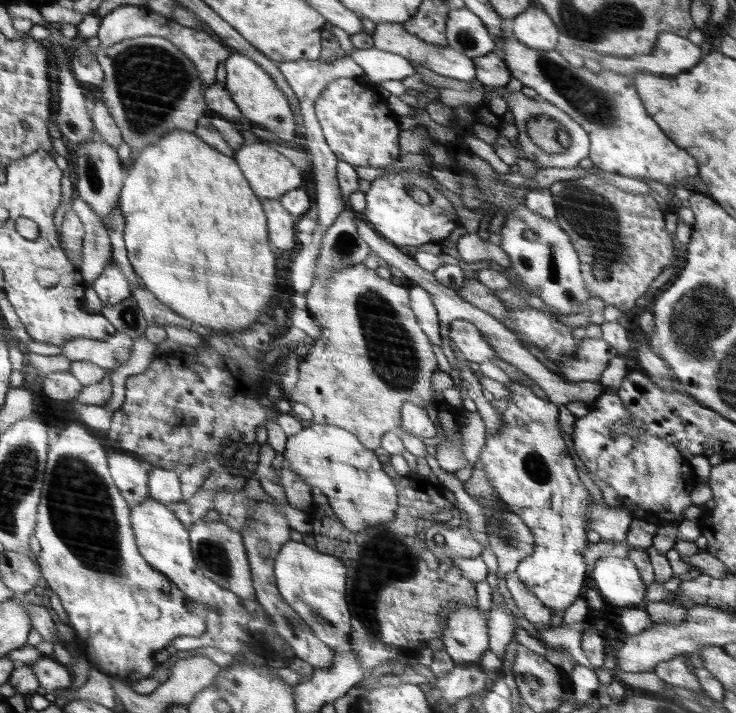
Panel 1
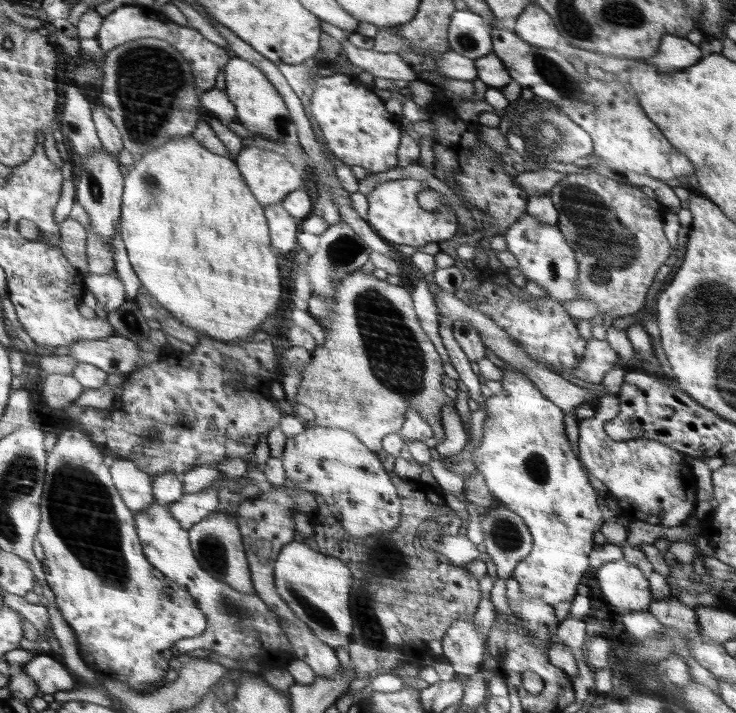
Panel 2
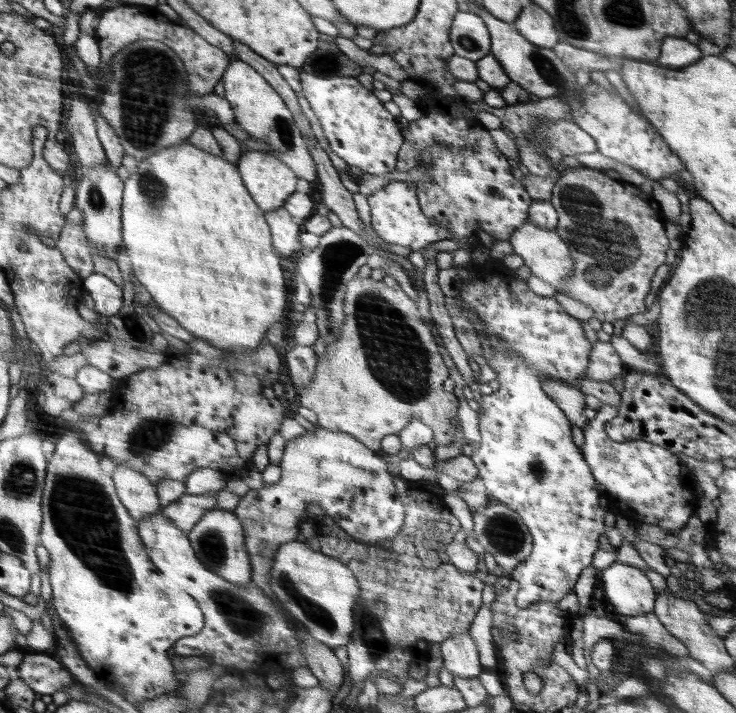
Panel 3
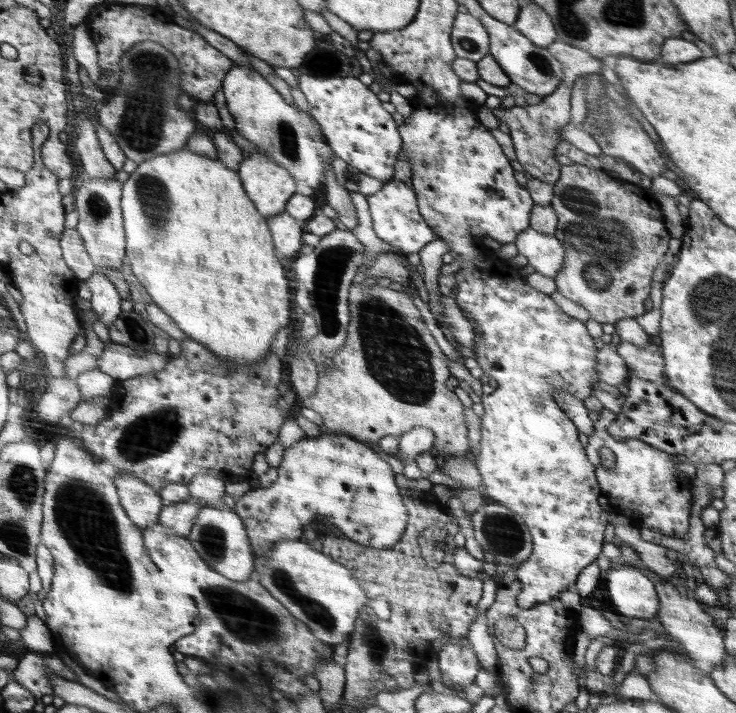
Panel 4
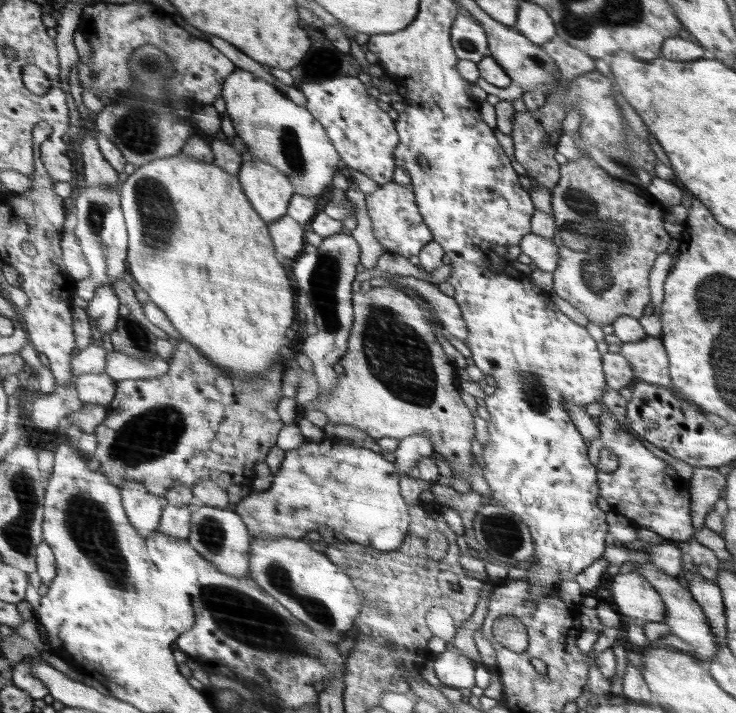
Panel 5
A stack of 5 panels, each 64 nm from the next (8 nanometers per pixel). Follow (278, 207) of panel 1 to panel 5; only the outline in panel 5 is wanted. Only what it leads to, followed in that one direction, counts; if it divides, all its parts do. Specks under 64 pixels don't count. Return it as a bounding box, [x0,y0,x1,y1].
[270,216,304,258]

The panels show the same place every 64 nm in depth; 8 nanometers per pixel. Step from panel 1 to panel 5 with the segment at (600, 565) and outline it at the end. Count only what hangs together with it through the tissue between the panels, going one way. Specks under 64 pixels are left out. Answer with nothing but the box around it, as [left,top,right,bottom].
[612,569,667,623]

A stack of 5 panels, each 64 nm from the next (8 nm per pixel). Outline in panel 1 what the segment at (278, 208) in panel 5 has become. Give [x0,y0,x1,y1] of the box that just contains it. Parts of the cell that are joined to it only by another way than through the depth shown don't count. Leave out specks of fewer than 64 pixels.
[232,136,302,201]

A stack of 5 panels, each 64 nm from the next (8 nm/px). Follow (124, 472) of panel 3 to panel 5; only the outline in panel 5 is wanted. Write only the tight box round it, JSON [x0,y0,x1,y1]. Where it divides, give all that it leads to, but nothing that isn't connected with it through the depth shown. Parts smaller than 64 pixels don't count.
[121,481,162,537]

